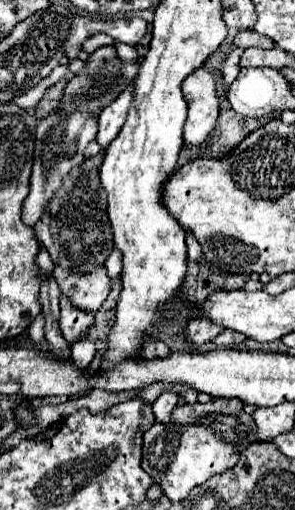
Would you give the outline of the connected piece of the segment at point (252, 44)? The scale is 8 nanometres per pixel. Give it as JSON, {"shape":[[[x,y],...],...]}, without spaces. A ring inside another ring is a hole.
{"shape":[[[242,30],[236,38],[234,38],[234,46],[238,48],[264,48],[270,50],[274,48],[274,42],[270,38],[264,38],[262,34],[256,34],[254,30]]]}

